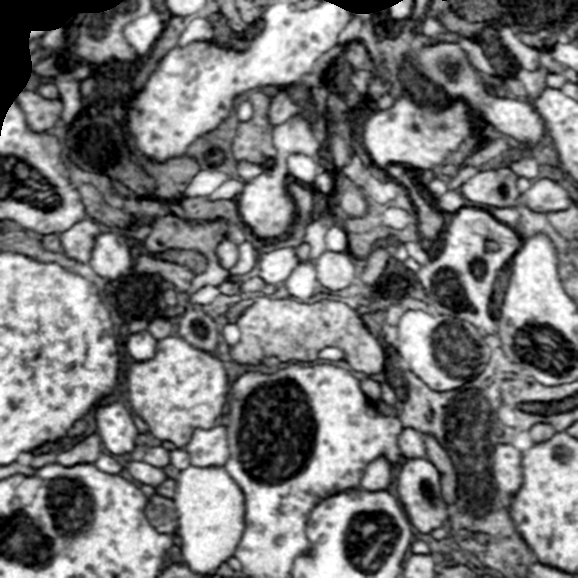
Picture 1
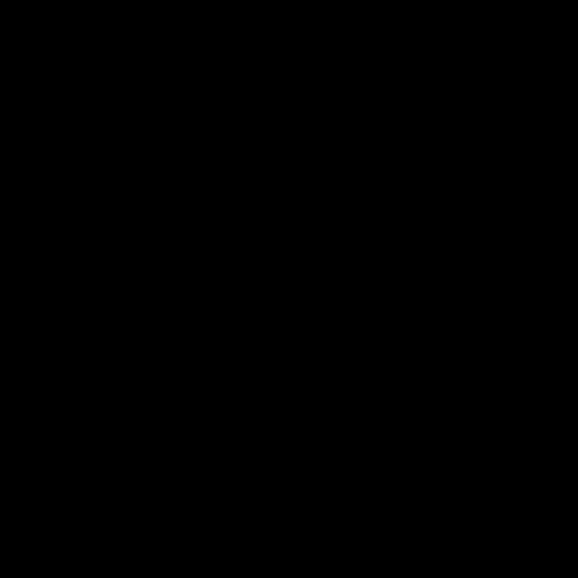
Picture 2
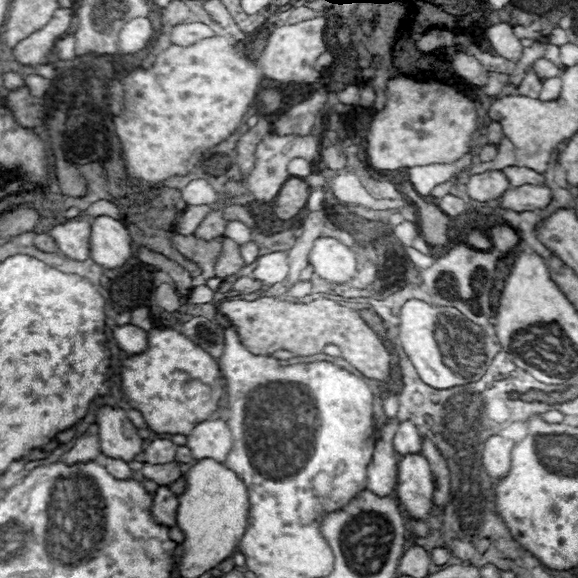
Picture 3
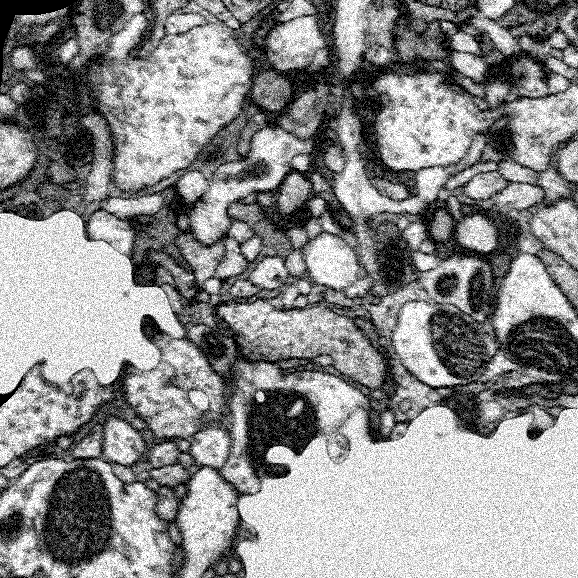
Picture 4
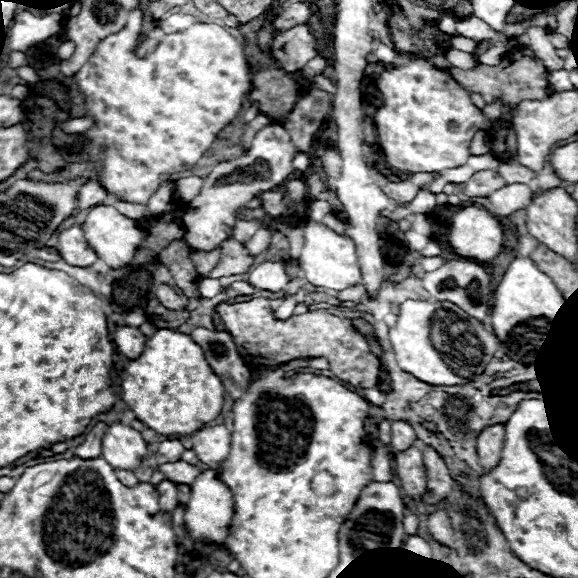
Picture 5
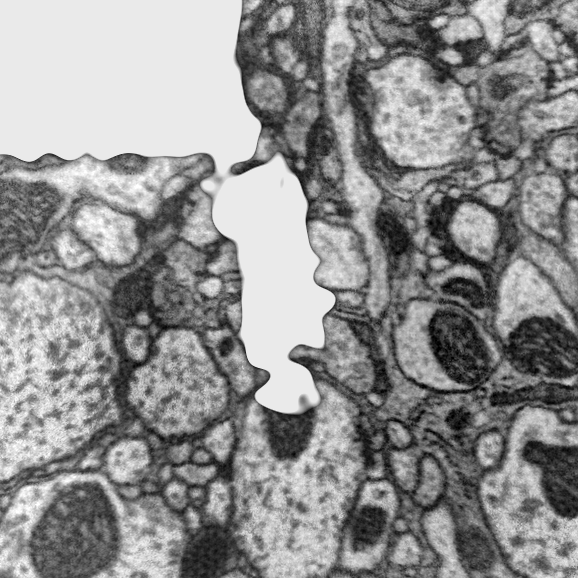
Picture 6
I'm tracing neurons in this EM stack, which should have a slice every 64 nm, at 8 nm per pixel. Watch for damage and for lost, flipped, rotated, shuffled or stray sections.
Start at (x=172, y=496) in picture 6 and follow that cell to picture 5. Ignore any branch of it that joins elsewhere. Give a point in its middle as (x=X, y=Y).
(x=169, y=501)

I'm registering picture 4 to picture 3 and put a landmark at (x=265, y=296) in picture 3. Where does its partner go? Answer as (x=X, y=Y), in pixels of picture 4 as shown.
(x=265, y=300)

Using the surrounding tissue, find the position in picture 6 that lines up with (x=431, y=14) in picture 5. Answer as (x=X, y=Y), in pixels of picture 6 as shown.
(x=422, y=14)

